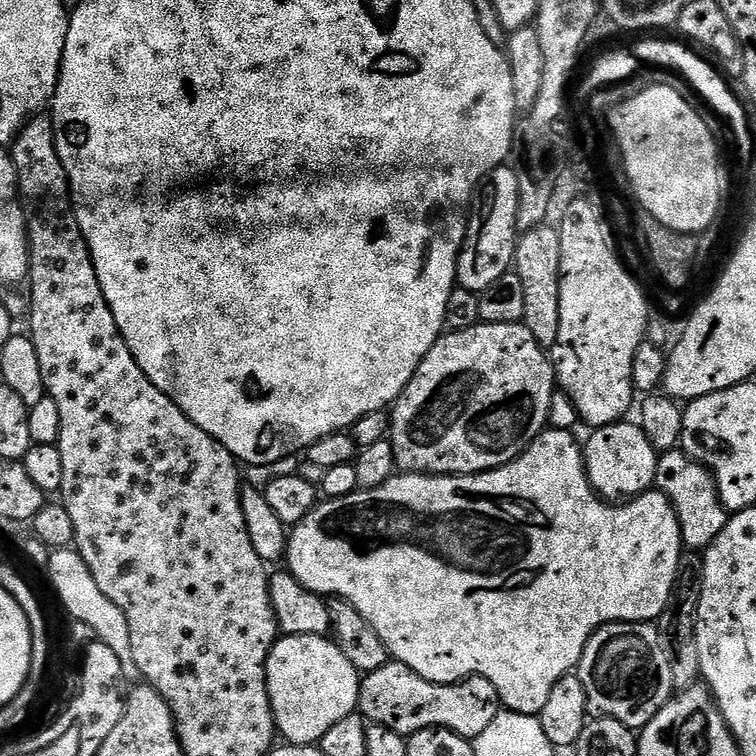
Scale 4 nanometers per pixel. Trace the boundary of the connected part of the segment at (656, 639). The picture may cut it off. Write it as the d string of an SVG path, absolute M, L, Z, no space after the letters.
M652 622L606 624L588 640L578 665L586 690L589 717L622 722L622 726L644 728L674 695L672 656L664 647L659 627Z

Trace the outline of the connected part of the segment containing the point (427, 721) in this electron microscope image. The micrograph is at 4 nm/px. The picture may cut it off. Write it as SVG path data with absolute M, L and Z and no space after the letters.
M390 662L378 670L367 673L360 681L359 715L363 716L369 724L386 726L386 730L394 730L405 738L413 736L427 728L445 728L454 734L465 738L474 738L494 722L494 718L502 711L498 690L486 678L470 676L458 684L435 684L422 678L410 666Z

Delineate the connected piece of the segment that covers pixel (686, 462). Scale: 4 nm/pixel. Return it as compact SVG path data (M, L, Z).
M665 452L657 459L655 487L666 494L666 498L674 506L685 549L706 549L714 542L714 538L718 538L718 534L722 534L722 526L726 526L730 513L720 500L716 479L708 473L707 468L689 460L685 452Z

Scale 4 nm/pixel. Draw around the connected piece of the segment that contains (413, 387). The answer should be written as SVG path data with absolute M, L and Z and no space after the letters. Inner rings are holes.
M483 322L470 326L466 330L445 331L438 342L422 358L414 378L406 387L404 393L396 399L391 409L390 439L396 467L401 473L423 472L430 476L472 476L475 472L489 472L498 466L510 463L518 458L536 441L540 433L549 427L548 415L552 395L558 391L556 370L549 353L538 342L534 342L534 334L526 330L523 322L519 324L485 324Z

